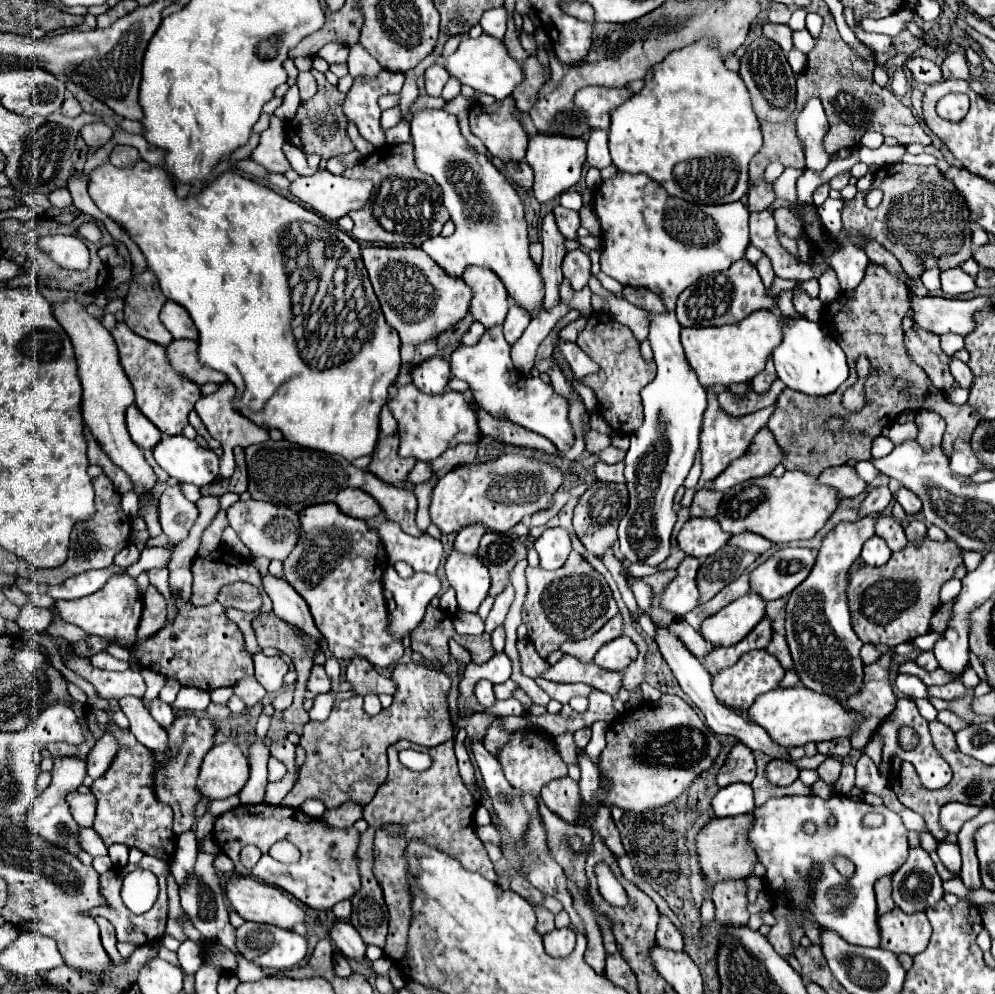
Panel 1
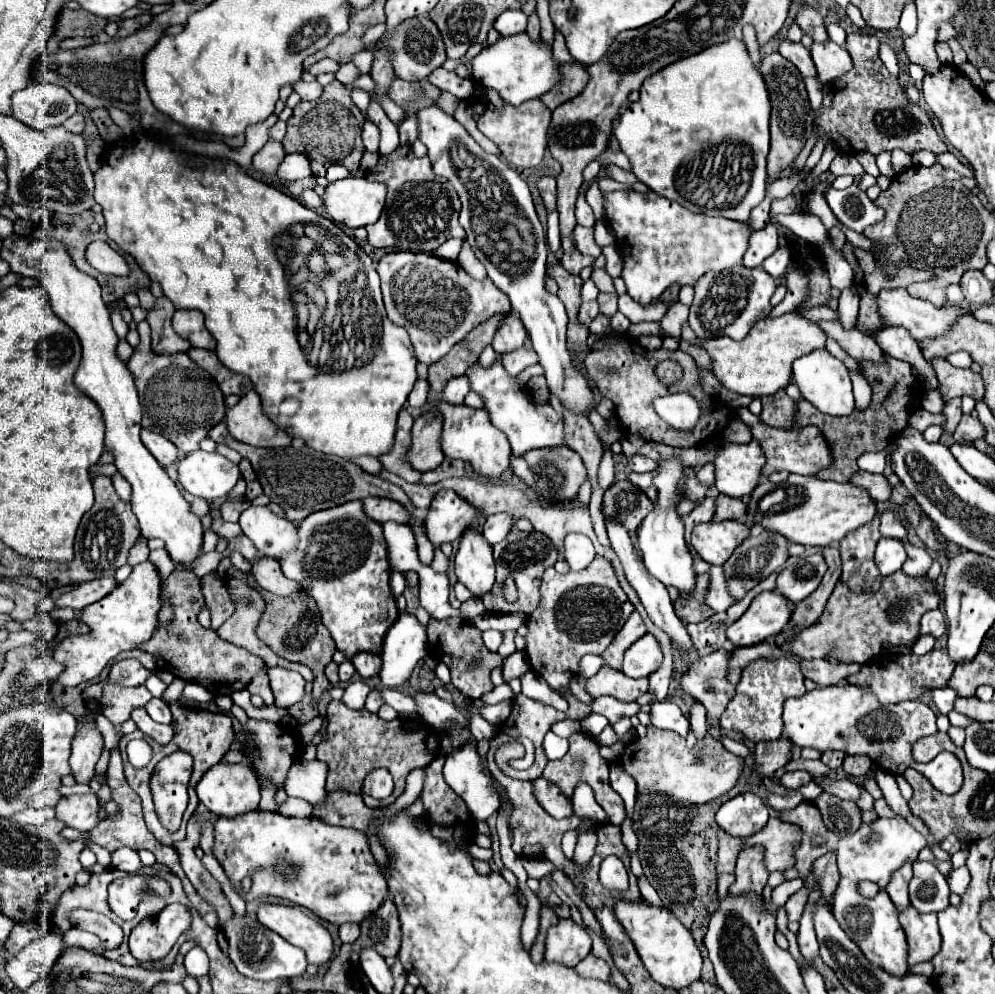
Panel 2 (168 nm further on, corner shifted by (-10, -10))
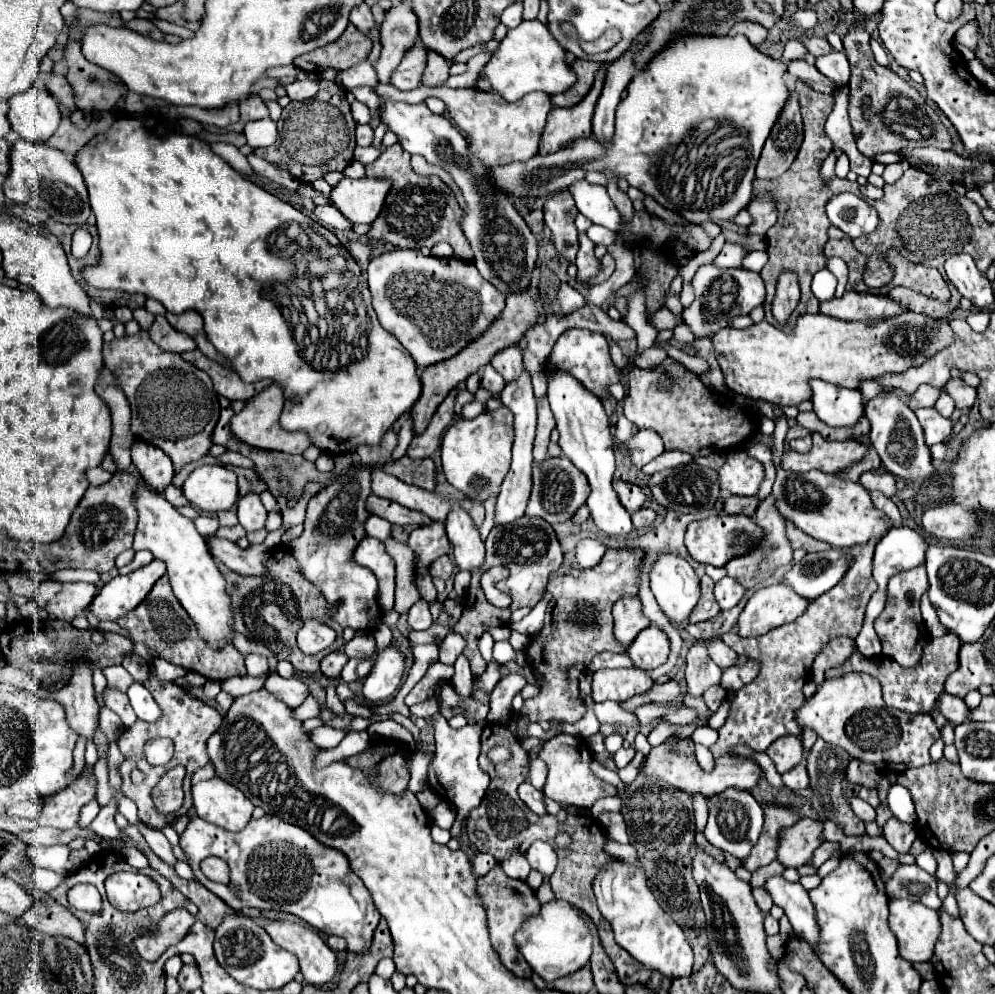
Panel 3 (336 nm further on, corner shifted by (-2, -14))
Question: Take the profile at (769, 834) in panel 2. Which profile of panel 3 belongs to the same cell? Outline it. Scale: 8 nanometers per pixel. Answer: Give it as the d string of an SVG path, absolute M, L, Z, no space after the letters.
M802 818L794 826L780 830L776 860L784 868L798 868L806 864L812 852L822 844L822 822Z

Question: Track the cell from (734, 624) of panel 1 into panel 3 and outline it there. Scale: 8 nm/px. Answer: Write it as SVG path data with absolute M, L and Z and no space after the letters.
M784 584L760 588L748 598L736 622L738 636L748 638L768 634L782 624L794 622L806 610L806 606L808 600L798 598L798 594Z

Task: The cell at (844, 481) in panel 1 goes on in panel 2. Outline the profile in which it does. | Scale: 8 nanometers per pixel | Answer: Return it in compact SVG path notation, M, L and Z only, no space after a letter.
M860 470L852 476L850 482L856 484L856 486L866 488L876 502L886 502L892 494L892 486L890 486L890 482L886 480L884 474L870 474L870 472Z

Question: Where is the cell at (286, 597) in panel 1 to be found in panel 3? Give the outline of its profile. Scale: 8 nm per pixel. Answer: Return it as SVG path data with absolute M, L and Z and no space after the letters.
M274 530L268 532L262 544L250 544L246 550L242 550L230 540L218 540L210 536L210 550L214 558L240 576L266 576L266 562L272 558L272 550L282 544L280 538L282 530Z

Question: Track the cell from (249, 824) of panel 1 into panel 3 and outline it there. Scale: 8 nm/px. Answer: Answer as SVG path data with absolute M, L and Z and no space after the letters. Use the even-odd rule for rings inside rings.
M266 814L258 820L252 818L240 832L228 832L220 826L208 824L198 816L192 816L188 828L180 836L180 846L188 854L190 868L194 870L198 882L236 912L242 908L284 910L296 914L312 928L328 936L336 934L346 938L348 950L352 952L368 950L380 920L380 912L376 910L368 888L352 872L348 858L340 850L324 846L300 826ZM208 856L218 856L228 864L230 884L240 886L240 900L234 896L228 884L212 882L204 876L200 862Z

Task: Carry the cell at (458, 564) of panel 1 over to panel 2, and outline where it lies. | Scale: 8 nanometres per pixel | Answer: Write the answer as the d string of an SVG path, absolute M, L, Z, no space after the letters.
M470 526L460 538L460 546L454 560L454 570L458 580L468 586L468 590L482 598L492 590L494 584L494 558L492 546L484 542L478 528Z

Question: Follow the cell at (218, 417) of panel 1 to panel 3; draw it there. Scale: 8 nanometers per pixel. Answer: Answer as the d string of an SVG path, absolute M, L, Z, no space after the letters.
M268 386L266 390L262 390L254 398L250 398L242 412L232 416L232 420L230 420L232 434L236 434L236 438L240 438L242 442L246 442L248 446L254 446L254 448L280 450L280 452L288 452L288 454L302 454L310 446L308 436L300 434L300 432L286 432L280 428L278 416L282 412L282 404L284 404L282 390L278 386Z

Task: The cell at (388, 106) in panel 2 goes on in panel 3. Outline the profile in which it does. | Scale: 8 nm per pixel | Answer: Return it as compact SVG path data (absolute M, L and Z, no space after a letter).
M368 86L356 87L352 88L350 92L356 96L356 100L360 100L362 104L366 104L372 114L378 114L378 110L382 106L382 100L378 98L378 94L372 88Z

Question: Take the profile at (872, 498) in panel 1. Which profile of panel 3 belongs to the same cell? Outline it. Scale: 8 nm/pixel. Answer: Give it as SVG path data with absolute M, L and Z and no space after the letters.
M870 538L866 544L848 548L850 566L844 578L832 590L812 600L806 612L798 616L792 624L784 624L776 630L770 630L760 638L738 638L734 631L722 635L724 643L738 655L745 654L749 660L758 660L762 668L754 682L746 684L736 692L736 698L730 706L730 714L724 726L718 730L718 740L710 746L710 752L714 756L724 756L734 744L746 744L756 752L764 752L776 738L802 732L800 726L796 726L794 712L806 702L802 686L810 678L810 666L814 656L826 642L836 636L858 636L866 604L878 588L872 578L872 554L876 542L876 538Z

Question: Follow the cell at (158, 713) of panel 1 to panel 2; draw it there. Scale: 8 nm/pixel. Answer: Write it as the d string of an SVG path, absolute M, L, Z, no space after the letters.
M152 698L144 708L146 708L146 712L150 714L152 720L162 722L162 724L170 724L172 722L172 712L170 712L168 704L162 698Z

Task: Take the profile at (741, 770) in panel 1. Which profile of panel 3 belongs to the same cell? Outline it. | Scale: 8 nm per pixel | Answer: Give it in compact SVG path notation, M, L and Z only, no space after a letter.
M782 736L782 738L774 740L766 750L766 754L776 764L778 774L784 774L790 768L794 768L802 760L802 752L804 750L802 750L798 736Z

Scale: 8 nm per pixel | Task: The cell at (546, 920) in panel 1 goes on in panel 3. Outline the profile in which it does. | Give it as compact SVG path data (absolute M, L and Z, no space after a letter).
M500 866L492 868L486 876L478 878L478 890L480 890L480 896L484 898L486 914L488 914L488 918L490 918L490 940L492 940L492 946L496 948L496 952L500 954L502 964L508 968L510 972L514 972L516 976L530 978L532 970L518 948L516 948L514 934L520 930L520 926L522 926L528 918L532 918L532 916L536 916L536 914L540 912L540 904L538 904L538 900L536 900L534 890L532 890L526 882L508 878L508 876L502 872Z

